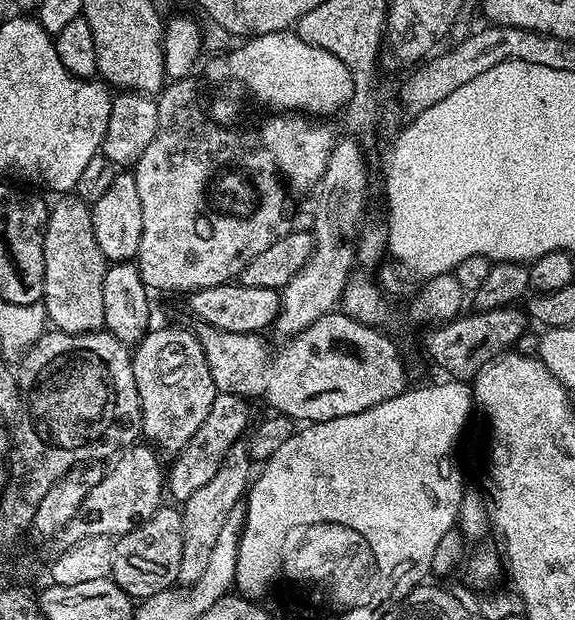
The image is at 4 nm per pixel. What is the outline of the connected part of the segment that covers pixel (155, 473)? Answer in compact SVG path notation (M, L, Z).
M126 446L112 460L113 468L94 487L92 484L86 490L77 515L60 532L62 544L77 543L80 539L96 535L120 537L138 527L144 519L150 519L163 506L163 467L161 471L160 465L153 460L155 451L152 446L141 446Z

